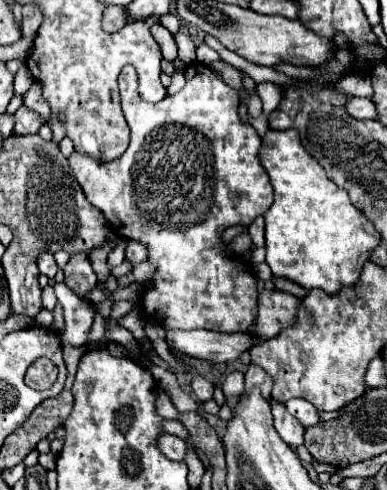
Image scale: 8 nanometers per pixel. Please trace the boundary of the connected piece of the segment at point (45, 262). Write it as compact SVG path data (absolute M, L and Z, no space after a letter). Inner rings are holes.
M50 252L40 254L40 258L38 258L38 268L40 268L40 274L46 274L48 278L54 278L54 274L58 272L58 266L56 266L54 256L52 256Z

